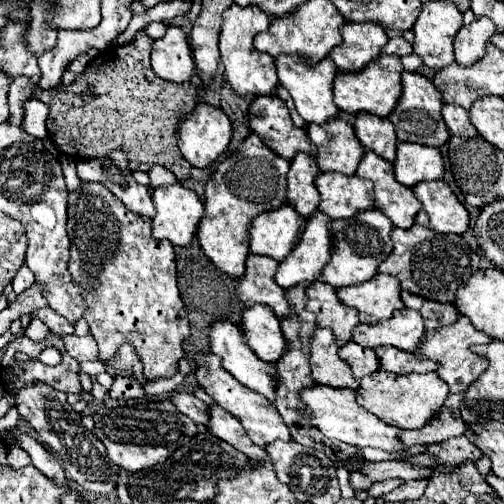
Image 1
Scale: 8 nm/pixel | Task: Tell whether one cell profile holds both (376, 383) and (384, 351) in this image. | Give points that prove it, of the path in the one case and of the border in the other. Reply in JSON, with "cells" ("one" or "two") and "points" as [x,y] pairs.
{"cells":"two","points":[[380,369],[388,370],[389,372],[394,372],[395,374],[424,374],[425,372],[436,371]]}

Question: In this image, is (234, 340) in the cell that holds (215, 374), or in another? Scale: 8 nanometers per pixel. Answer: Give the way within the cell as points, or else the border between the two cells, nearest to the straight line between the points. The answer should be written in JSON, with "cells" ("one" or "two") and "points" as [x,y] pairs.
{"cells":"two","points":[[211,353],[221,358],[225,370],[230,372],[235,380],[275,403]]}

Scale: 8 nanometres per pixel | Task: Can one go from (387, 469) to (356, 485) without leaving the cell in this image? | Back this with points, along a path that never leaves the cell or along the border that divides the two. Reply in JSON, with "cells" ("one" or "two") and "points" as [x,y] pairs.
{"cells":"two","points":[[355,468],[357,471],[362,471],[365,475],[370,477],[376,483]]}

